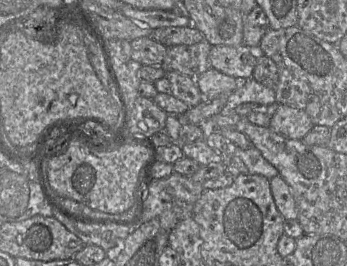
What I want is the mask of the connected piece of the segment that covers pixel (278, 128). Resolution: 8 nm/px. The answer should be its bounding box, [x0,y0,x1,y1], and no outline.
[269,105,313,140]

